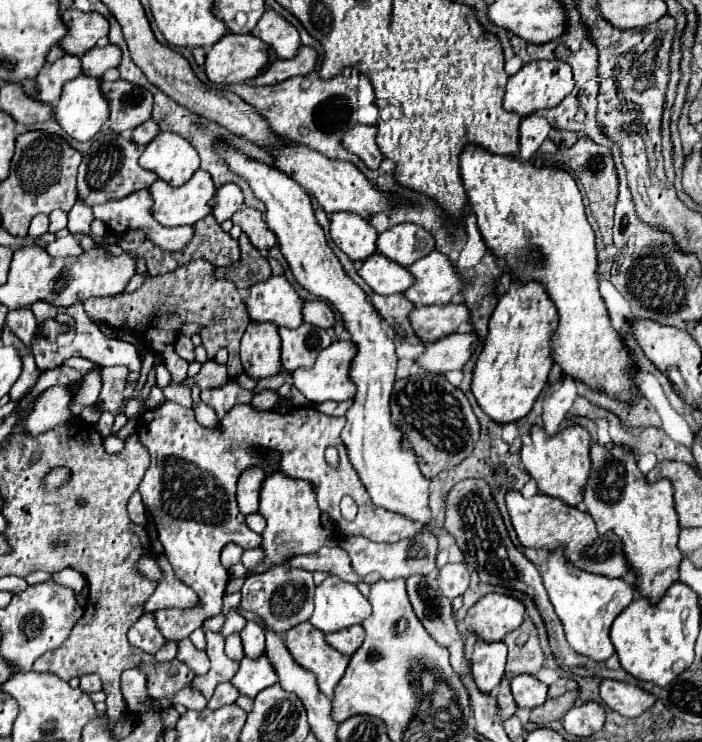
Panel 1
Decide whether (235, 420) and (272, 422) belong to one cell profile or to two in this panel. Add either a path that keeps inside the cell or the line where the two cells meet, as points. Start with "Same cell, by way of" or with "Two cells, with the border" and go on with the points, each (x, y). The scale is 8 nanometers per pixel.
Same cell, by way of (253, 427)

